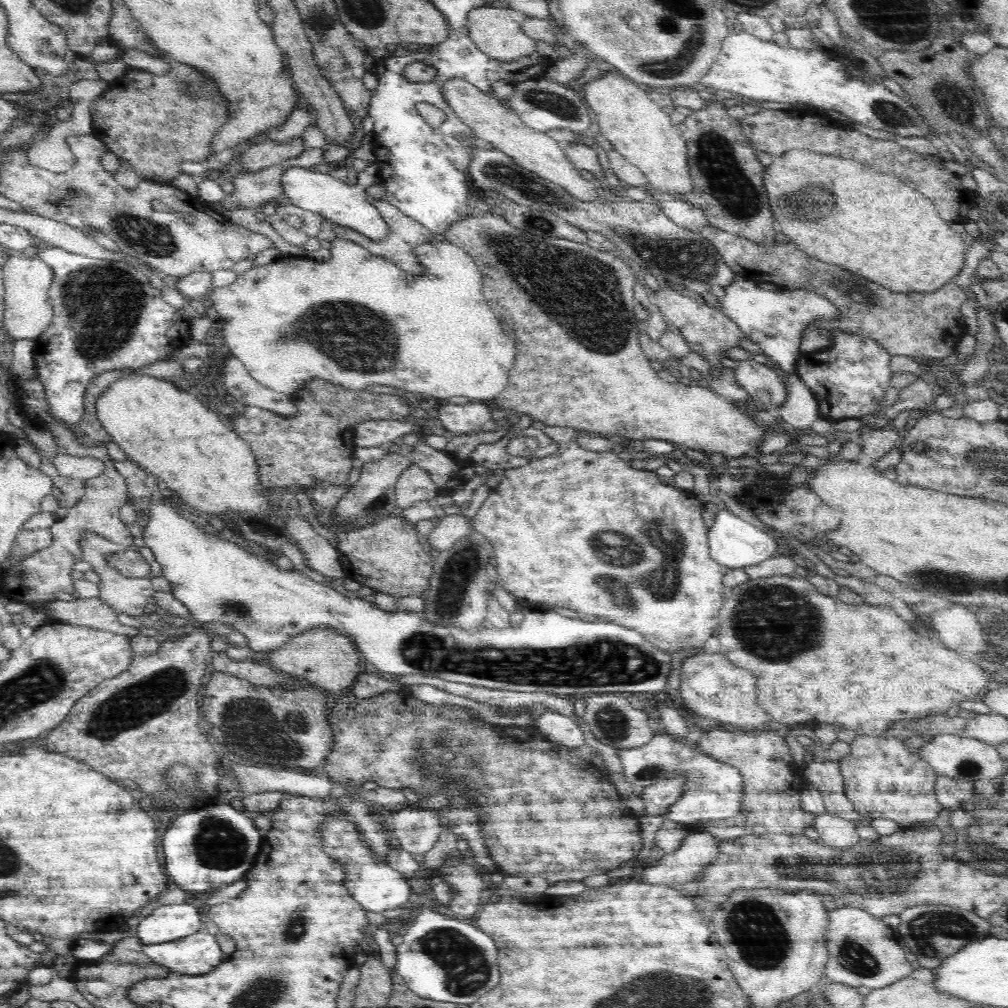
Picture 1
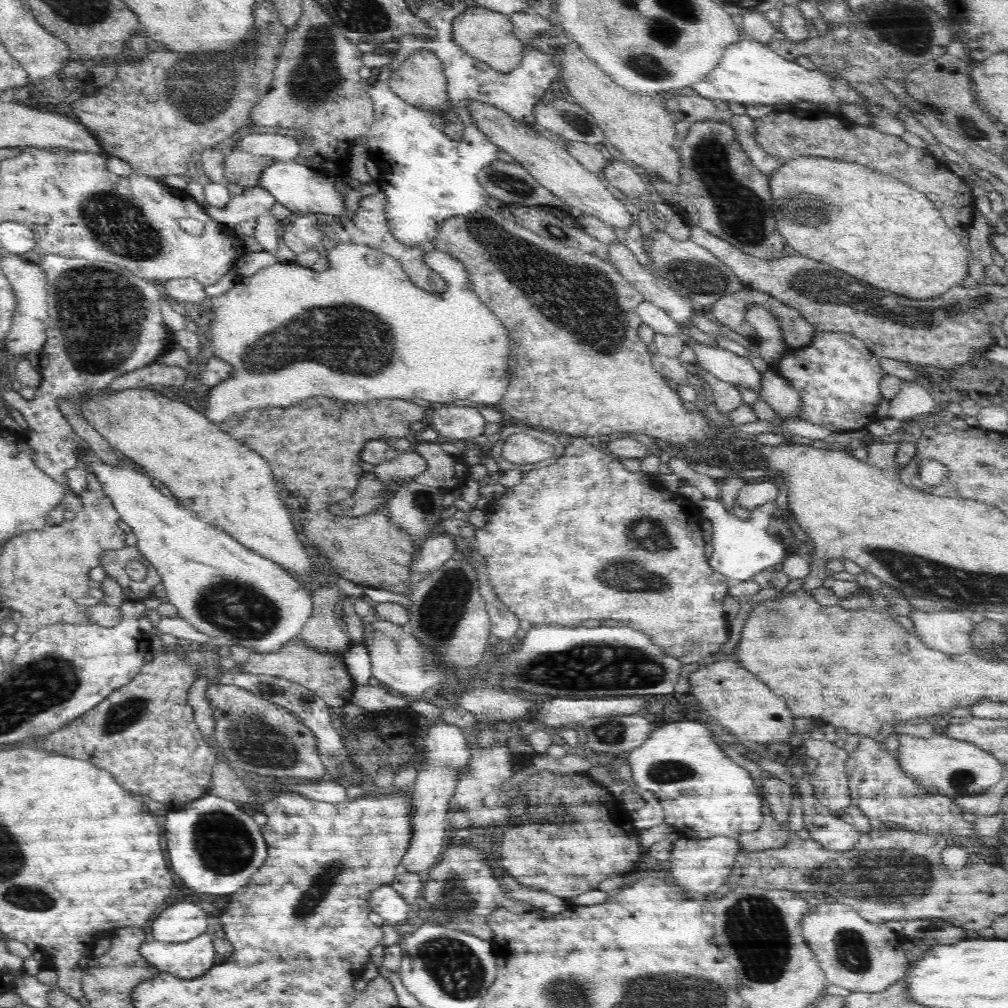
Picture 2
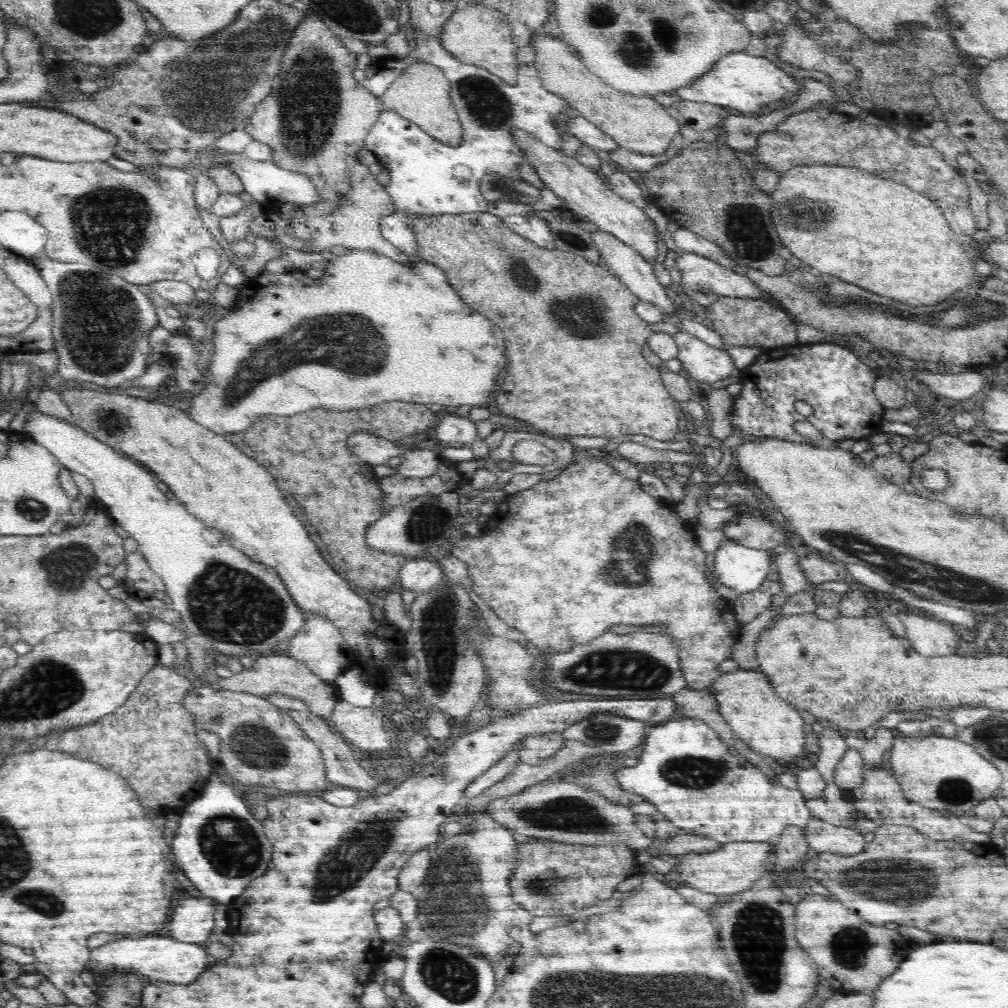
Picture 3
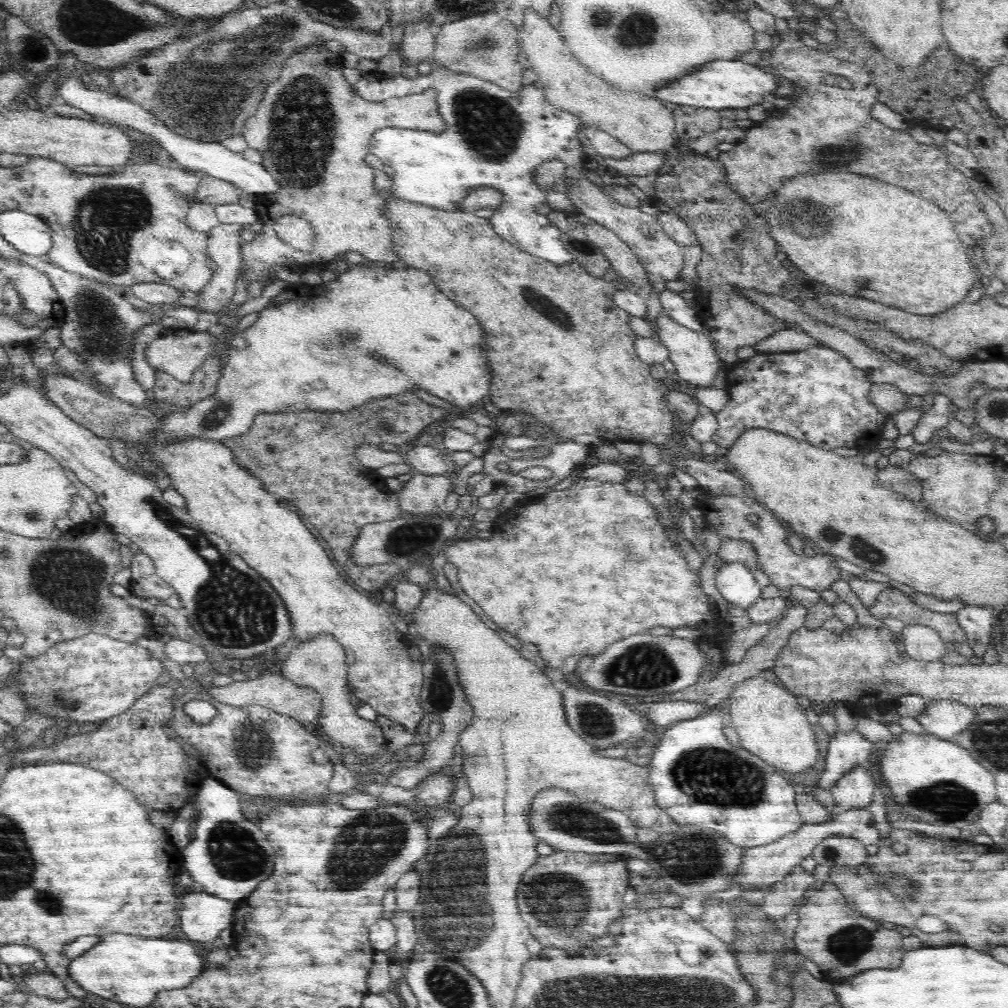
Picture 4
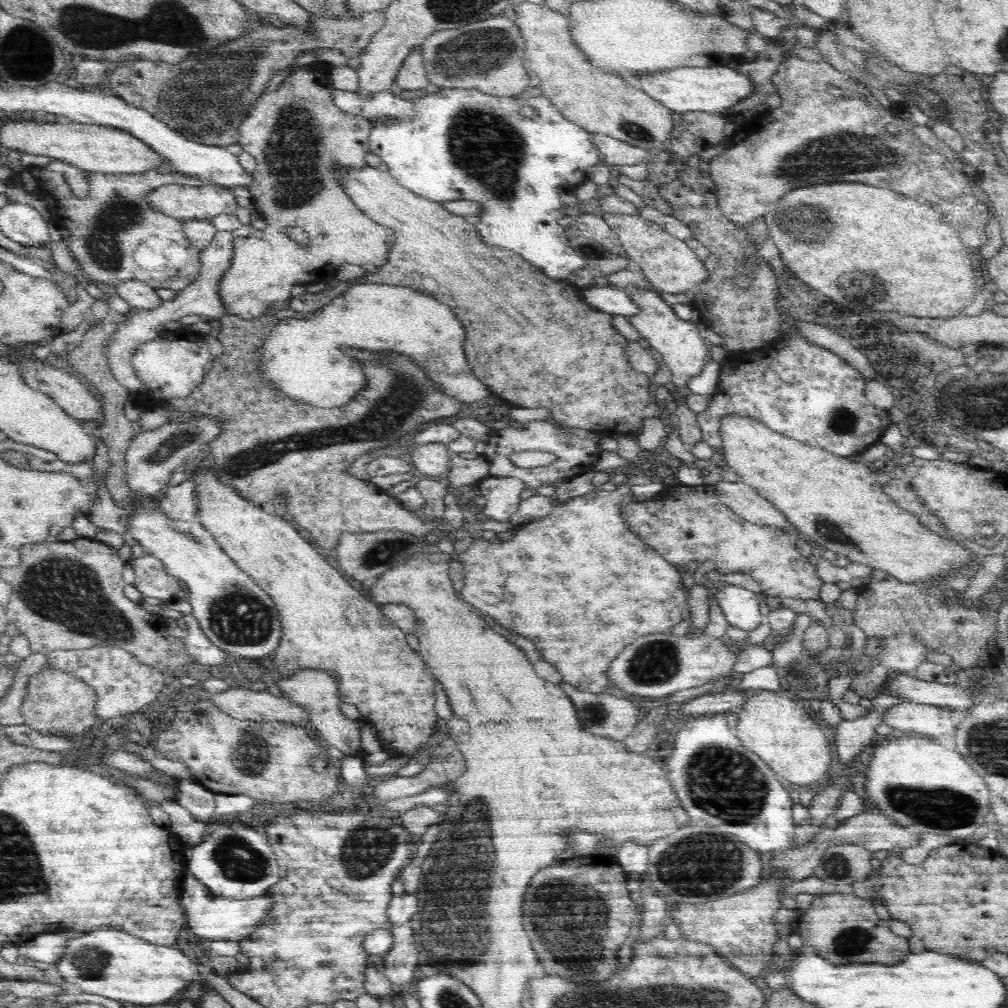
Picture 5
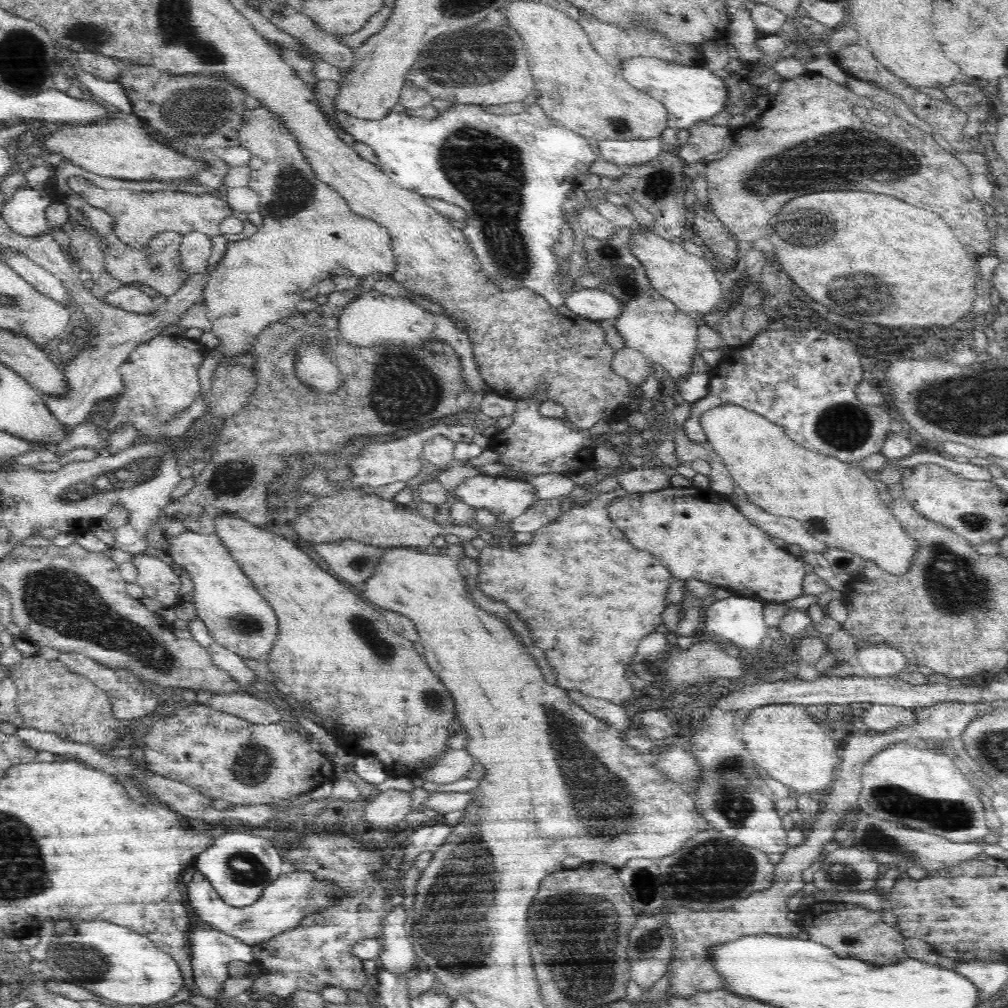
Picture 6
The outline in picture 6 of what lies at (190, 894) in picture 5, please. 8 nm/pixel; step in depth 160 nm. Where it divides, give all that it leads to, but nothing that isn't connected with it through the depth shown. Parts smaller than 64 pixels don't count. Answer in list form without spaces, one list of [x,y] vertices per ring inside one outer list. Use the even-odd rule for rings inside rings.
[[[196,866],[190,874],[190,882],[186,884],[188,886],[185,888],[186,904],[200,921],[250,946],[266,942],[284,931],[294,930],[296,926],[300,926],[304,918],[318,914],[322,908],[334,906],[340,898],[344,898],[344,890],[340,890],[338,886],[332,886],[332,882],[316,880],[314,874],[308,874],[308,872],[292,872],[292,874],[283,875],[264,889],[256,902],[245,907],[228,906],[210,882],[196,870]]]

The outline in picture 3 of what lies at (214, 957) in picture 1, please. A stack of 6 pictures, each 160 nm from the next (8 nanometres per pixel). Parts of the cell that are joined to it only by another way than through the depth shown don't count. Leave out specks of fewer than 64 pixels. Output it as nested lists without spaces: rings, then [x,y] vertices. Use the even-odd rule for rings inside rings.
[[[166,934],[166,936],[124,937],[122,940],[104,944],[90,950],[87,965],[93,976],[92,988],[96,989],[96,986],[102,984],[102,976],[108,978],[112,974],[139,974],[150,983],[160,981],[188,984],[198,980],[200,974],[210,967],[206,960],[208,960],[206,944],[179,942]]]

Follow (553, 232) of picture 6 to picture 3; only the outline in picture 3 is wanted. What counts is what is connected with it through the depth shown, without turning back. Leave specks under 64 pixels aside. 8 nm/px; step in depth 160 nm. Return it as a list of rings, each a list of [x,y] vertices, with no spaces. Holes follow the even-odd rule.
[[[419,30],[414,31],[415,47],[410,48],[409,55],[403,59],[389,59],[386,65],[372,68],[361,81],[361,85],[367,88],[374,96],[380,97],[414,62],[428,62],[437,66],[450,83],[449,97],[457,112],[462,131],[462,141],[457,147],[445,146],[432,136],[424,133],[417,125],[402,118],[395,110],[382,110],[374,127],[371,128],[365,139],[365,148],[376,155],[379,164],[387,168],[390,180],[385,185],[386,192],[392,197],[396,210],[383,218],[381,222],[381,233],[384,239],[391,242],[400,252],[407,255],[417,254],[417,242],[414,231],[411,230],[411,222],[414,217],[439,214],[464,214],[486,211],[488,201],[479,191],[479,182],[486,174],[501,174],[506,178],[521,178],[518,173],[518,164],[524,162],[524,153],[520,151],[513,133],[524,131],[542,144],[562,151],[562,136],[558,130],[558,123],[562,116],[568,114],[569,104],[557,94],[548,92],[543,87],[540,75],[534,63],[521,65],[518,68],[517,82],[514,85],[506,84],[495,74],[488,72],[485,68],[468,65],[454,58],[440,43],[440,34],[437,36],[424,36]],[[514,214],[503,217],[503,223],[516,234],[523,236],[526,240],[533,242],[544,250],[554,248],[552,232],[544,219],[534,215],[521,216]]]

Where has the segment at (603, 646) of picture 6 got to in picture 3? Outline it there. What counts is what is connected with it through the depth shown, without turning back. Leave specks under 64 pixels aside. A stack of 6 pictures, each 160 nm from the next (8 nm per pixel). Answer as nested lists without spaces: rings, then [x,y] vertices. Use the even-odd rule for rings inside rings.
[[[578,458],[560,476],[551,481],[542,481],[529,489],[508,494],[497,506],[497,511],[486,523],[487,527],[481,530],[478,536],[460,535],[459,540],[452,543],[452,555],[459,558],[464,564],[472,579],[472,590],[488,604],[490,610],[496,612],[508,626],[524,632],[524,636],[542,652],[566,652],[576,644],[592,642],[594,638],[610,632],[614,626],[620,624],[650,624],[664,628],[664,634],[676,643],[678,655],[681,656],[680,668],[686,679],[686,687],[694,690],[705,689],[710,686],[716,678],[723,674],[718,666],[731,656],[733,646],[737,640],[741,627],[736,621],[733,613],[733,606],[722,599],[720,594],[706,580],[706,555],[694,538],[693,526],[690,522],[678,517],[674,508],[658,503],[654,497],[648,495],[640,488],[638,481],[623,478],[612,466],[599,461],[598,458]]]

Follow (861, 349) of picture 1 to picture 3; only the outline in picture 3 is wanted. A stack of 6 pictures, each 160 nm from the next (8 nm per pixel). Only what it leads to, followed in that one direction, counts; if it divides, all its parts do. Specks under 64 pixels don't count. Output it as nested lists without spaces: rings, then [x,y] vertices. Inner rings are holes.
[[[832,342],[817,344],[794,344],[765,349],[754,360],[752,366],[744,368],[740,372],[739,383],[742,384],[742,392],[734,400],[732,412],[728,415],[732,428],[747,432],[752,436],[772,437],[779,439],[795,438],[791,431],[794,422],[805,419],[813,424],[823,434],[826,440],[841,441],[846,439],[866,439],[881,431],[881,424],[885,408],[880,405],[874,395],[874,385],[878,376],[870,367],[863,364],[860,357],[856,357],[848,348]],[[801,400],[808,403],[814,412],[804,417],[796,412],[795,404]]]

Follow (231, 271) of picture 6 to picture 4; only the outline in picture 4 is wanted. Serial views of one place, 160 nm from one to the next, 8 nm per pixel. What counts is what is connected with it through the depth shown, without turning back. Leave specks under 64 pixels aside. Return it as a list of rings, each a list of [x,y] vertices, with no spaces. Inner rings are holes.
[[[312,42],[301,52],[290,56],[281,67],[281,75],[274,81],[256,112],[244,124],[241,134],[250,148],[255,148],[262,155],[262,166],[275,178],[279,189],[266,193],[266,212],[273,225],[266,224],[266,214],[260,216],[264,222],[262,232],[256,234],[251,242],[243,242],[241,246],[241,274],[246,284],[262,282],[266,290],[276,288],[279,283],[276,274],[282,266],[294,266],[303,270],[307,265],[322,262],[323,264],[336,259],[338,254],[359,252],[368,261],[391,262],[399,260],[394,252],[393,224],[384,218],[383,208],[387,203],[385,196],[375,189],[375,169],[369,167],[364,157],[370,154],[371,137],[381,128],[394,126],[400,129],[446,130],[446,123],[438,112],[435,90],[426,90],[422,94],[388,98],[384,102],[370,102],[353,94],[353,85],[344,80],[343,65],[339,55],[323,46],[324,42]],[[293,214],[307,220],[315,234],[312,252],[296,250],[284,244],[275,232],[274,222],[281,216]]]

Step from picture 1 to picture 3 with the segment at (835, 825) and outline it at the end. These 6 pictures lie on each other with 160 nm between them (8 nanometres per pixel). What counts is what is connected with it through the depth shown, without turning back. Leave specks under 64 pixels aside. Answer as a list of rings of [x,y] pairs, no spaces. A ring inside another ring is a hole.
[[[812,818],[804,830],[805,840],[814,852],[830,852],[852,856],[864,850],[863,834],[844,826],[835,826]]]

